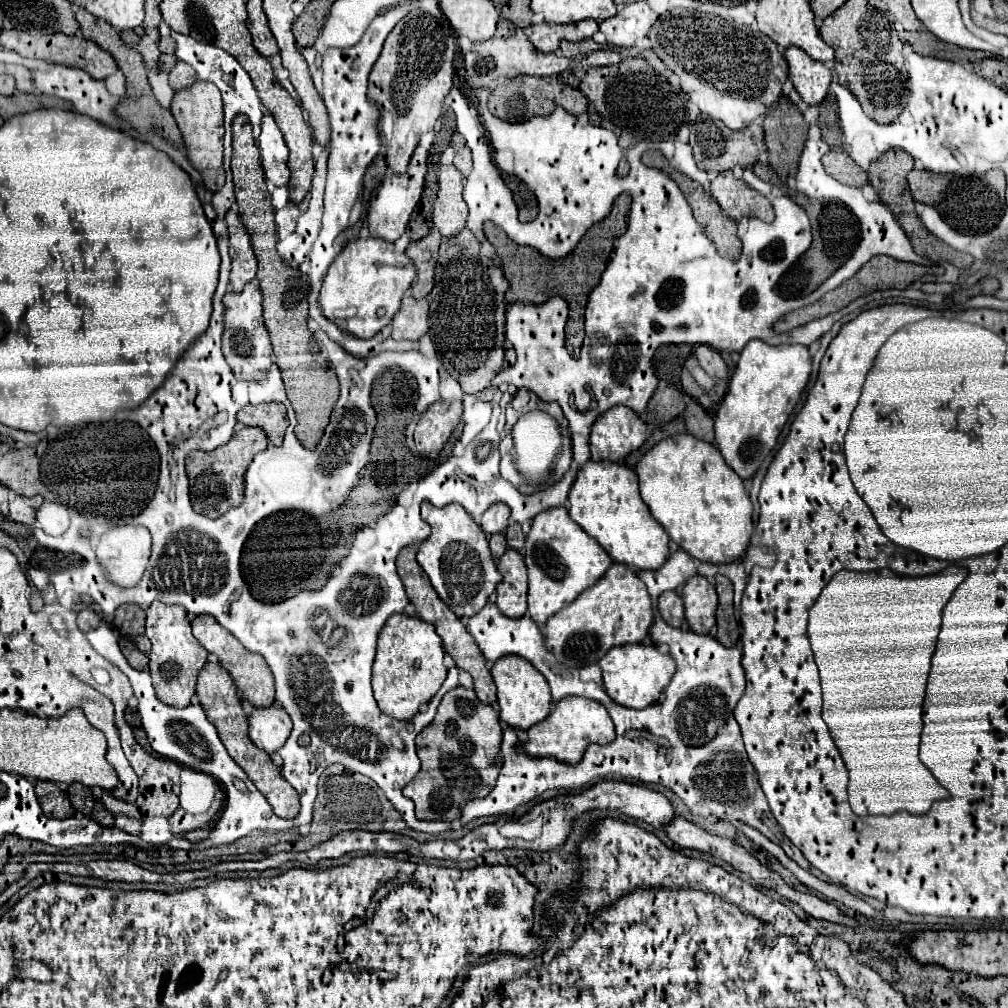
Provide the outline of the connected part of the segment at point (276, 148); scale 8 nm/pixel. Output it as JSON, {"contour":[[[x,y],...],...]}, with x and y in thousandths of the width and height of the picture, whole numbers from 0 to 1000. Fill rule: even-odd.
{"contour":[[[269,113],[261,115],[255,145],[257,145],[257,151],[263,153],[263,161],[259,161],[263,179],[271,185],[285,185],[285,181],[287,181],[287,165],[285,165],[287,149],[283,145],[281,133]]]}

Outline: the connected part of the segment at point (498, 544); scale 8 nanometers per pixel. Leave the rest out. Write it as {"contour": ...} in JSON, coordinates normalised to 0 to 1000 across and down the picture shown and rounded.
{"contour":[[[489,530],[487,536],[485,536],[485,542],[487,542],[487,550],[489,554],[497,554],[499,548],[503,546],[503,538],[501,538],[501,532],[499,530]]]}

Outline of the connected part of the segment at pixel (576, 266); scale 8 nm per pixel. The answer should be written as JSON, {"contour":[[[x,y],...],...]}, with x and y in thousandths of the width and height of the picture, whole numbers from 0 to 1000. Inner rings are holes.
{"contour":[[[616,192],[608,202],[606,212],[598,220],[584,226],[584,230],[576,236],[574,244],[561,258],[545,258],[545,256],[537,254],[533,248],[529,248],[525,244],[515,244],[495,224],[491,224],[489,220],[483,220],[481,222],[481,234],[491,244],[493,252],[497,256],[501,276],[505,280],[505,288],[501,290],[501,298],[503,300],[529,300],[529,302],[535,302],[537,296],[557,294],[557,296],[563,298],[566,308],[580,306],[586,288],[594,282],[596,272],[602,264],[604,252],[608,248],[608,238],[622,228],[620,216],[624,212],[624,204],[626,204],[626,194]]]}

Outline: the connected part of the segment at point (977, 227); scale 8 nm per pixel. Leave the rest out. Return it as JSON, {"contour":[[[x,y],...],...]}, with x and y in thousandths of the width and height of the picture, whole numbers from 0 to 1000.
{"contour":[[[904,169],[902,188],[906,192],[906,198],[926,204],[947,230],[963,236],[971,236],[983,230],[997,210],[997,173],[993,169],[983,169],[979,173],[973,173],[973,177],[951,177],[945,173]]]}

